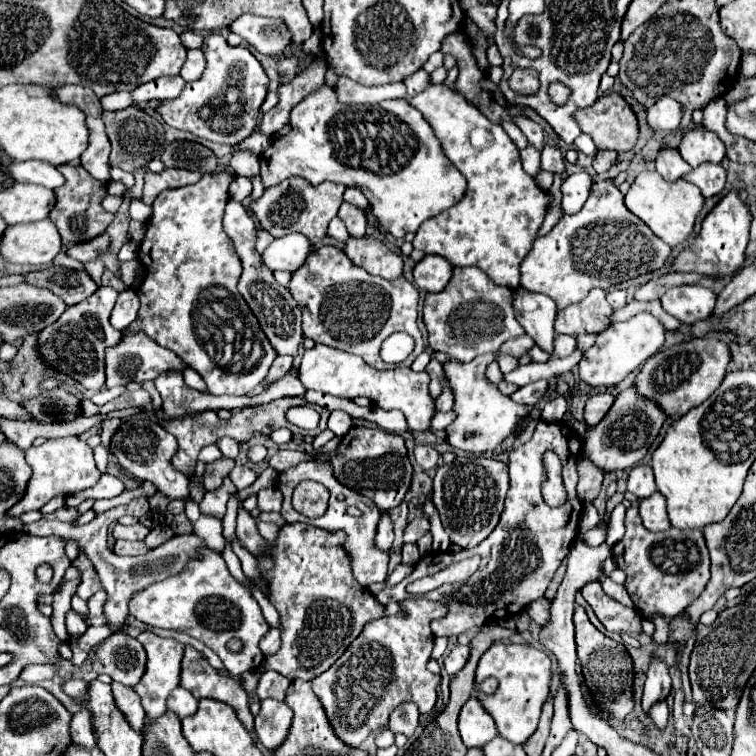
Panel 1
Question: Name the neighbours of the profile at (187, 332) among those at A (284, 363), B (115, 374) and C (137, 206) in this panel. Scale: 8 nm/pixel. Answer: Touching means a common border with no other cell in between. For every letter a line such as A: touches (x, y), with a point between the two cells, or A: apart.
A: touches (270, 366)
B: touches (157, 344)
C: touches (150, 214)

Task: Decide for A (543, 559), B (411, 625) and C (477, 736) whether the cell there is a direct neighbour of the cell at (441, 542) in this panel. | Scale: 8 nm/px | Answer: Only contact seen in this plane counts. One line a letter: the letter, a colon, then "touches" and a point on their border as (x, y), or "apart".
A: touches (440, 551)
B: apart
C: apart

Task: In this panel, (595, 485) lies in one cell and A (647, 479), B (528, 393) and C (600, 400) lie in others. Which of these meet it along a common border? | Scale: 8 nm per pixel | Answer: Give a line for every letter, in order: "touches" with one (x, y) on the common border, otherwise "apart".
A: apart
B: apart
C: apart

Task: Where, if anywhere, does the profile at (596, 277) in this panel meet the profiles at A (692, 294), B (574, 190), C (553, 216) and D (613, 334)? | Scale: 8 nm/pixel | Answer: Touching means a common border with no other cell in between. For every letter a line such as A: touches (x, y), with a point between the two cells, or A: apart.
A: apart
B: touches (583, 205)
C: touches (552, 228)
D: apart

